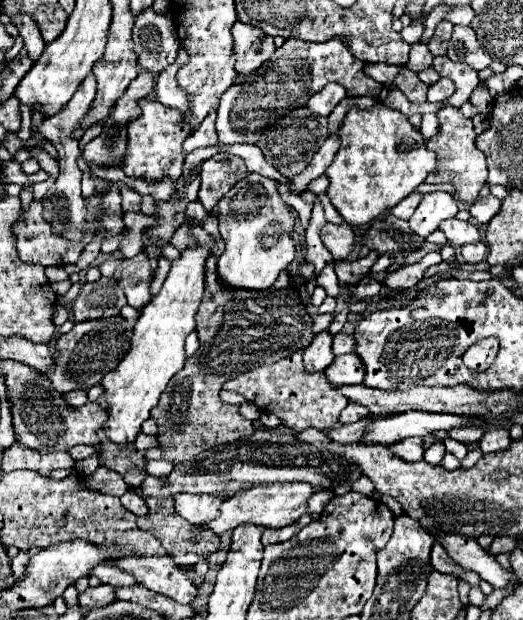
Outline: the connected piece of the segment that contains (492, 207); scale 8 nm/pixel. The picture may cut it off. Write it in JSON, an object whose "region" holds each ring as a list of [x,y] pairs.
{"region":[[[486,196],[486,198],[478,198],[472,206],[470,206],[470,214],[480,222],[480,224],[488,224],[490,218],[498,212],[500,208],[500,200],[494,196]]]}

